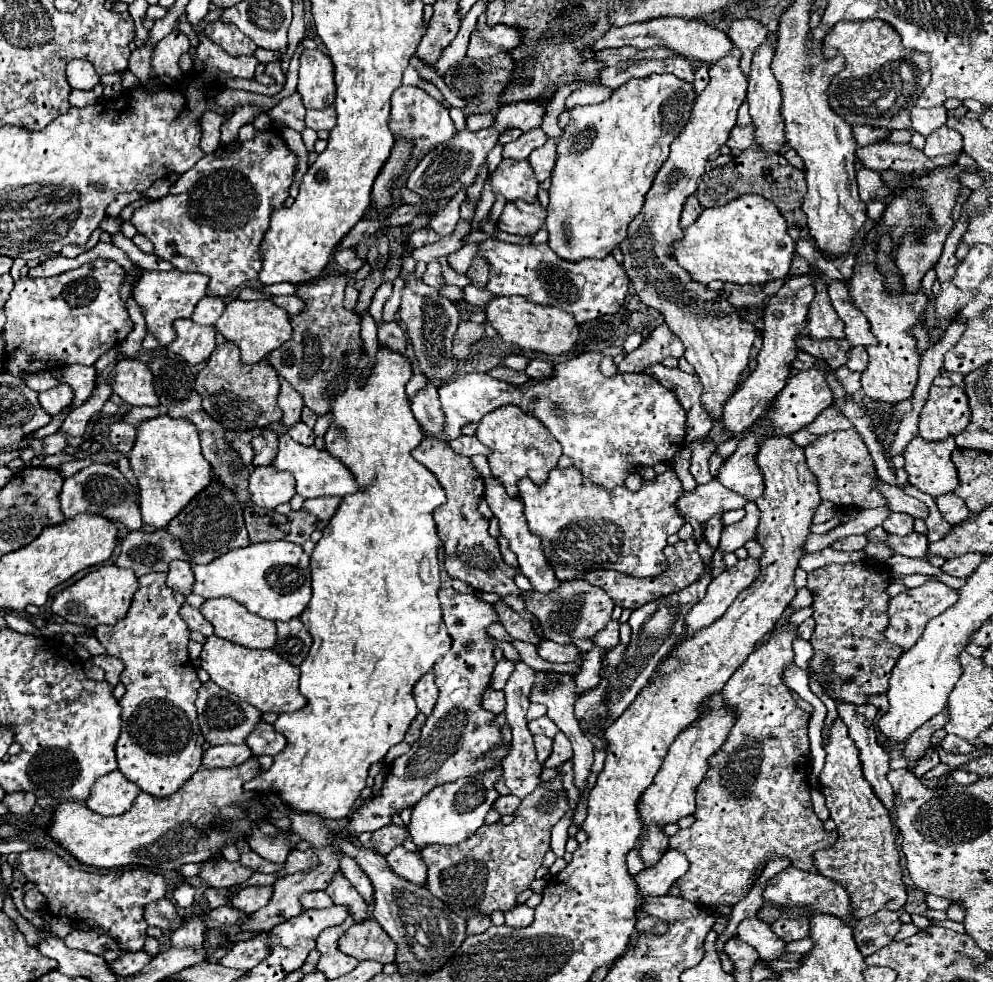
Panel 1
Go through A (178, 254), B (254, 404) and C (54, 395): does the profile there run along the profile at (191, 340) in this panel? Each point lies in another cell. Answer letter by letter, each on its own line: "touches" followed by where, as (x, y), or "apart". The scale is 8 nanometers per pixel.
A: apart
B: touches (211, 353)
C: apart

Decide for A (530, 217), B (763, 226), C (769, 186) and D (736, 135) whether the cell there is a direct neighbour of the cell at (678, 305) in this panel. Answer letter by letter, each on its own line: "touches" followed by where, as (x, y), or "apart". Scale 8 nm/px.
A: apart
B: touches (680, 265)
C: touches (700, 179)
D: touches (729, 133)

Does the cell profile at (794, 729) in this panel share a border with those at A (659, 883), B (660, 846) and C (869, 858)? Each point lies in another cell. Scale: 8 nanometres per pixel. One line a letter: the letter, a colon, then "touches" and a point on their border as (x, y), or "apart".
A: touches (685, 857)
B: touches (718, 749)
C: touches (825, 848)

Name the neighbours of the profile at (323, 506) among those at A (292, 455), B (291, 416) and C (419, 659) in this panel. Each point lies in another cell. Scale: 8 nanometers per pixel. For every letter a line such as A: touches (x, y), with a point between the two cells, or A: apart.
A: touches (323, 496)
B: apart
C: touches (336, 509)

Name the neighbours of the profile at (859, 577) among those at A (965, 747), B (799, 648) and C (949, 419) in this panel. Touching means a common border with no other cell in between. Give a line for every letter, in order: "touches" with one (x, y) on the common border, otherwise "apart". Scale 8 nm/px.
A: apart
B: touches (811, 658)
C: apart

